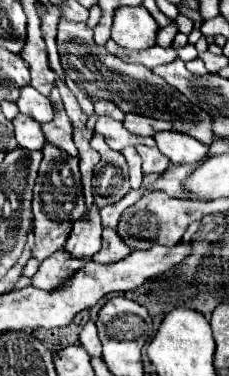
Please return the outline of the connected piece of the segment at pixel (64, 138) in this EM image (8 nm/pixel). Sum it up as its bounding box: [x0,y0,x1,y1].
[42,90,78,158]

